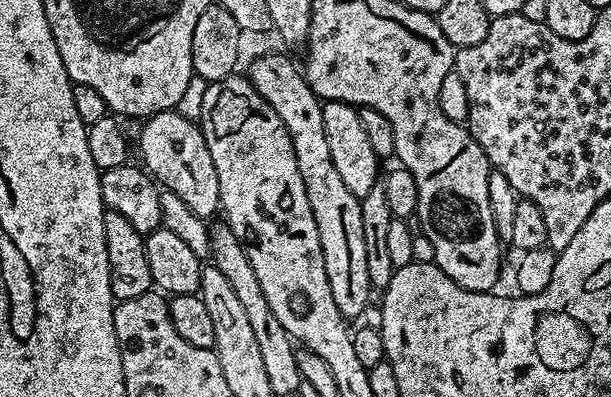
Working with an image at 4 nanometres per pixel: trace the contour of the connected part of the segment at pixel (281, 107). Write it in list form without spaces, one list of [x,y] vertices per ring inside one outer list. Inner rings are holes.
[[[260,55],[246,70],[246,77],[258,89],[258,93],[268,102],[270,109],[282,117],[282,125],[290,133],[290,141],[294,145],[294,157],[298,161],[298,173],[302,173],[302,181],[306,185],[306,197],[310,201],[310,209],[314,213],[314,221],[318,225],[318,237],[322,241],[322,257],[326,265],[326,277],[330,281],[330,293],[334,293],[334,305],[343,313],[345,320],[353,321],[368,307],[368,294],[374,291],[370,281],[370,273],[366,273],[366,241],[362,237],[362,209],[360,200],[346,189],[342,176],[334,161],[330,161],[330,145],[326,141],[326,125],[322,121],[324,103],[312,92],[310,85],[304,80],[304,72],[296,67],[284,55]]]

